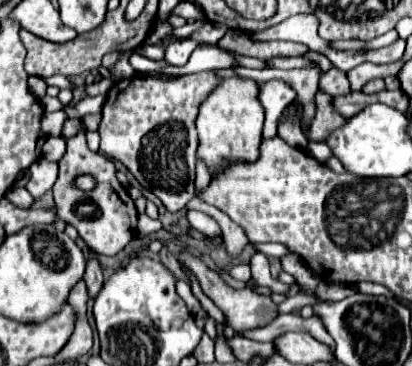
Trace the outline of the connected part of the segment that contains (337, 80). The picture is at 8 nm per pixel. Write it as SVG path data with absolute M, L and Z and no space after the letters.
M332 66L328 72L324 72L320 76L320 90L324 94L330 94L330 96L338 96L338 94L348 94L350 90L350 84L348 84L348 78L342 70L338 70L336 66Z

